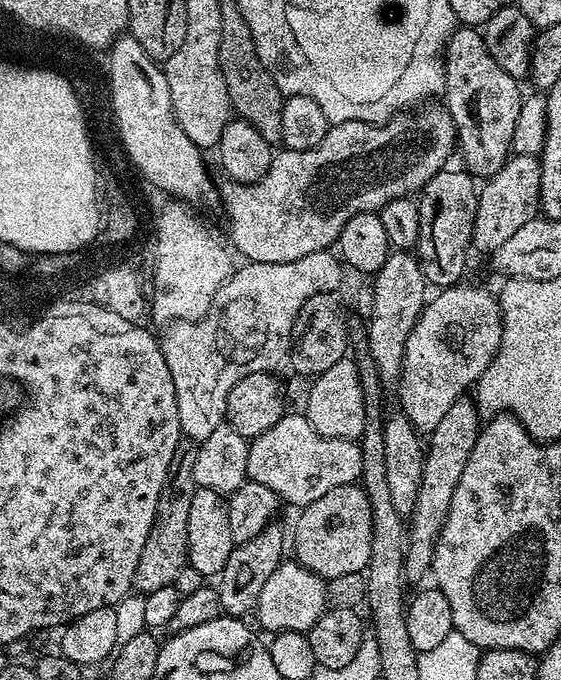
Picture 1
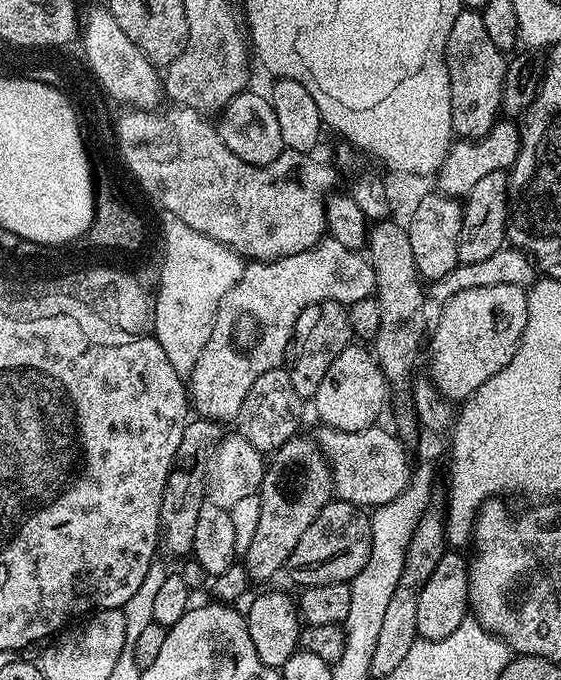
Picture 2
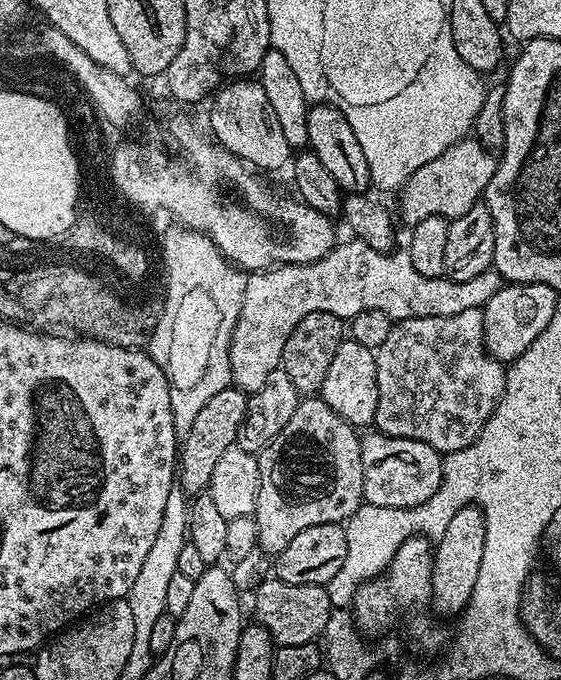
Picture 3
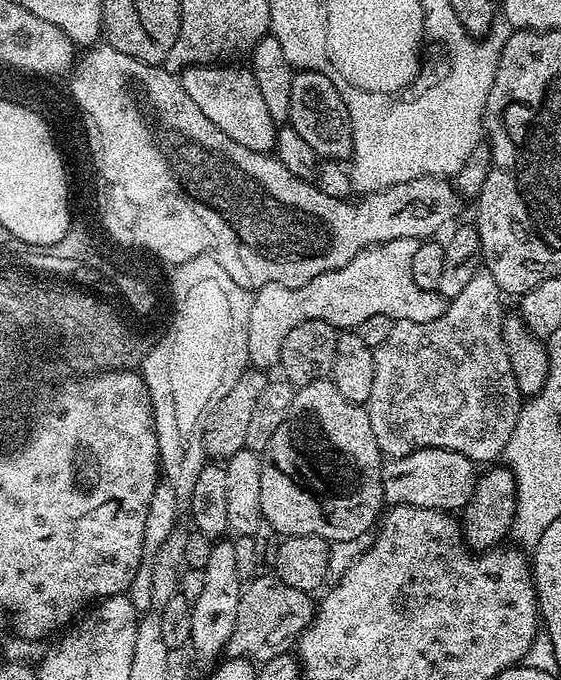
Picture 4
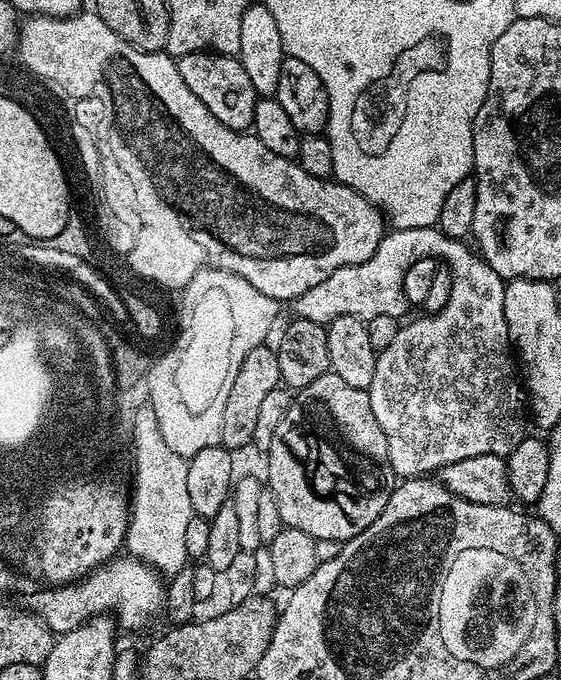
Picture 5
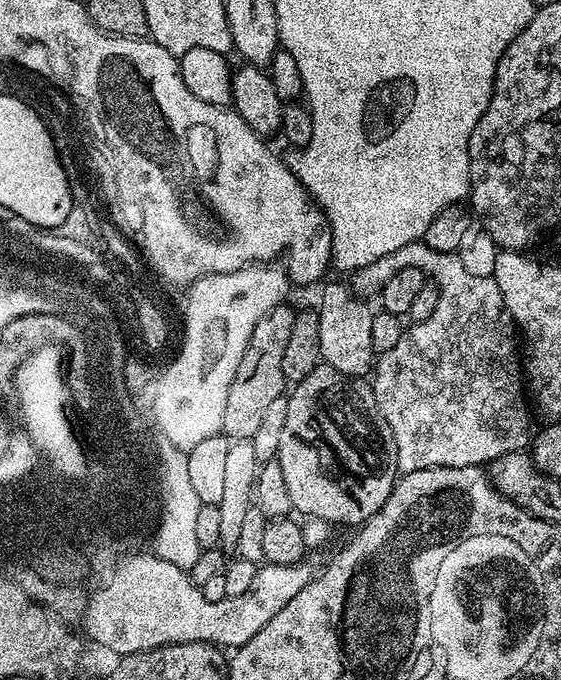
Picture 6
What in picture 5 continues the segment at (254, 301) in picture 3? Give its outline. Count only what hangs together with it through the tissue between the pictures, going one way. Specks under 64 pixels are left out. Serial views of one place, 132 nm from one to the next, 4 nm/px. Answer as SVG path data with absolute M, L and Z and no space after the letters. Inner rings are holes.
M386 234L382 242L378 242L378 250L366 258L366 262L358 262L354 266L342 266L326 278L326 282L318 282L314 290L306 290L294 302L295 315L302 320L327 325L339 316L357 316L367 321L378 318L378 314L386 314L397 318L410 308L406 294L402 294L402 278L406 278L409 258L402 251L402 238L399 234Z

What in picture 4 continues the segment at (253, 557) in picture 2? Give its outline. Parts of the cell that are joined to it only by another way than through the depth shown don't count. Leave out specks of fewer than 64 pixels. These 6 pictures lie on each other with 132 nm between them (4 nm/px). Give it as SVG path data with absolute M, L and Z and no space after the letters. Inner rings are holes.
M331 379L315 380L309 384L299 385L293 391L290 410L286 418L274 430L270 442L265 446L263 452L259 453L260 465L262 466L262 494L260 495L260 515L270 527L281 537L285 536L317 536L329 542L337 540L358 540L365 534L368 527L375 525L381 519L382 509L385 507L384 491L380 482L380 470L382 467L382 453L378 442L374 442L374 430L370 430L370 414L367 407L355 404L342 394L332 384Z

